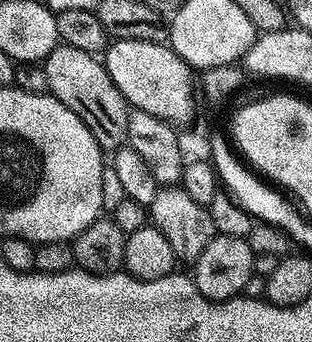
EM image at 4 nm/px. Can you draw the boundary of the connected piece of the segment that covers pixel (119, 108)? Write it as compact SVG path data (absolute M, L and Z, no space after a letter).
M58 44L47 55L43 65L47 72L48 93L67 104L67 108L71 108L71 112L75 112L75 116L79 116L79 120L87 124L91 136L95 136L102 151L112 152L126 145L127 120L131 107L119 88L115 88L115 80L111 80L104 61L98 55Z

